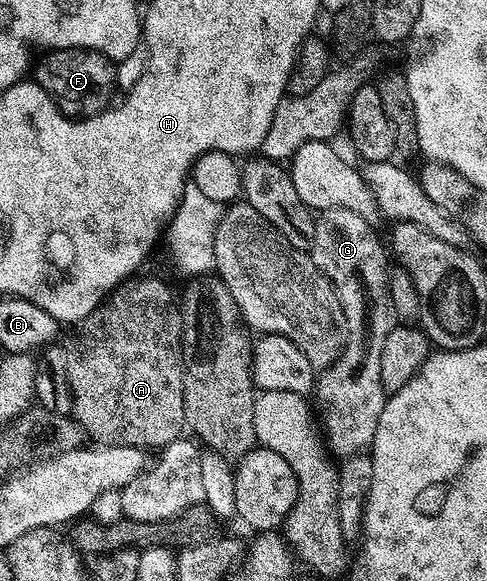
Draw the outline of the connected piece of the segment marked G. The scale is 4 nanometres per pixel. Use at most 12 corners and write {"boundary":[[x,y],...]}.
{"boundary":[[334,206],[311,257],[343,308],[340,358],[316,379],[330,455],[373,445],[379,359],[399,319],[371,223]]}

